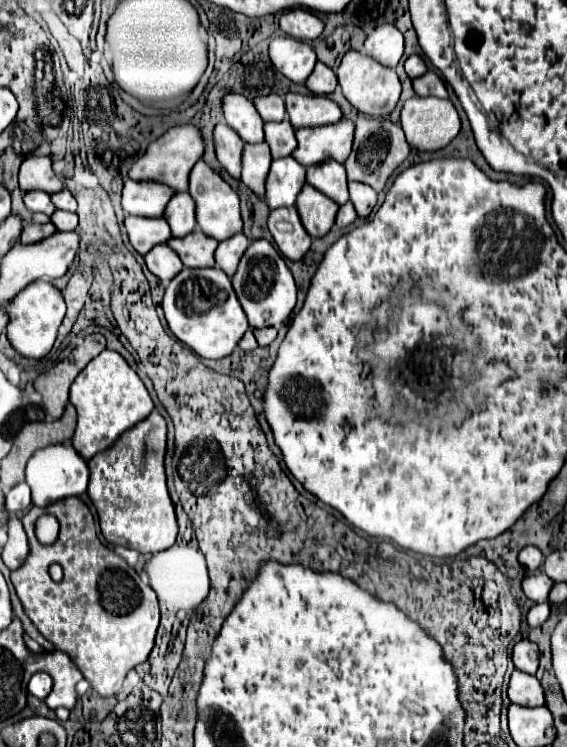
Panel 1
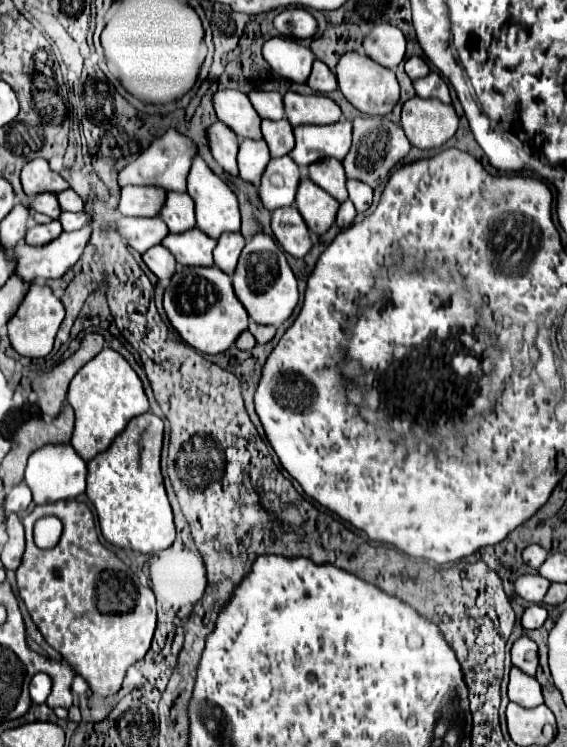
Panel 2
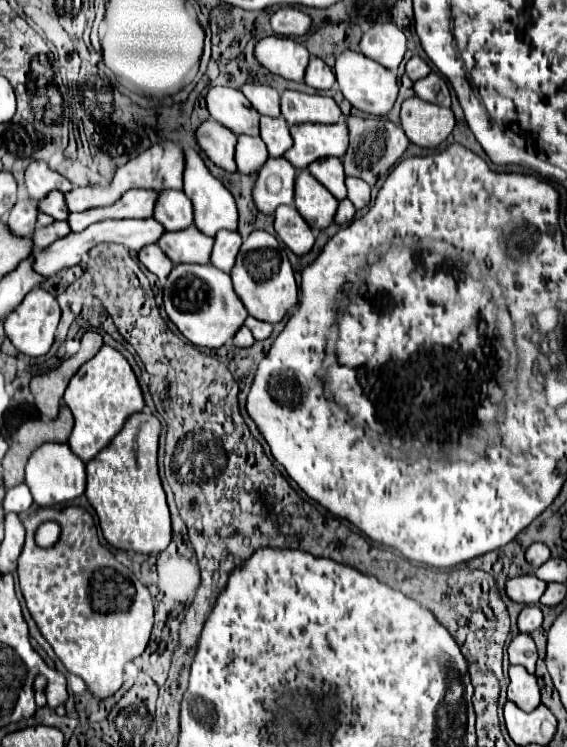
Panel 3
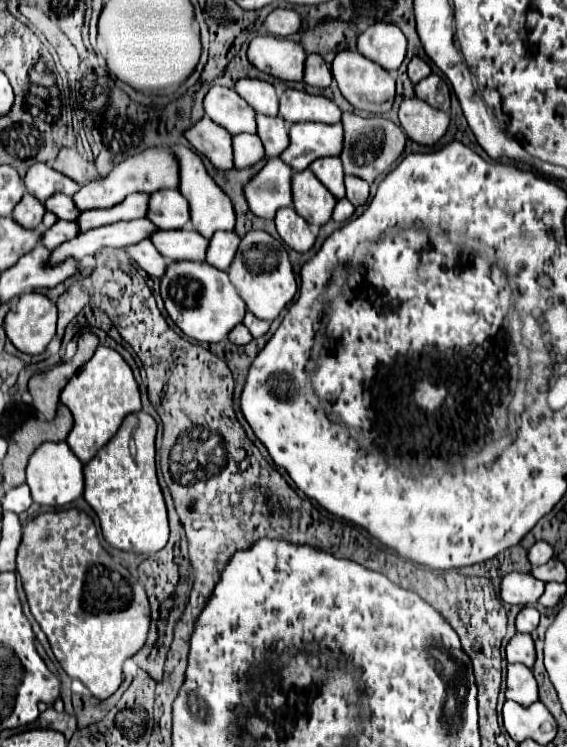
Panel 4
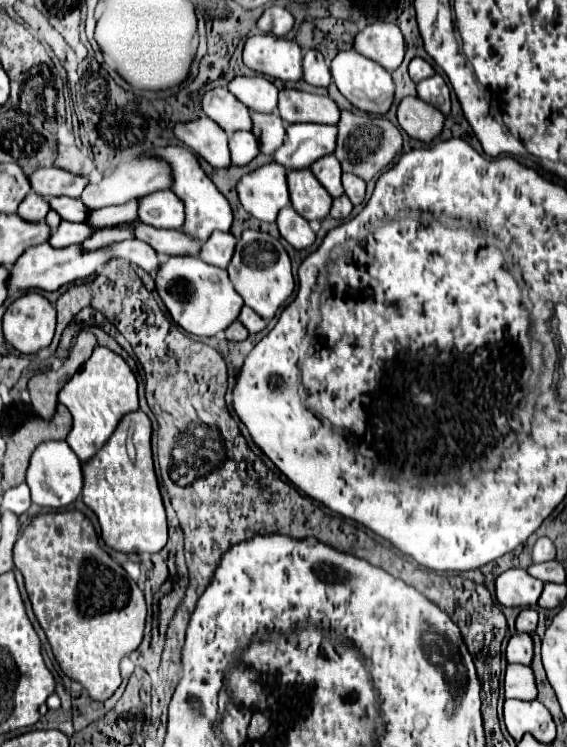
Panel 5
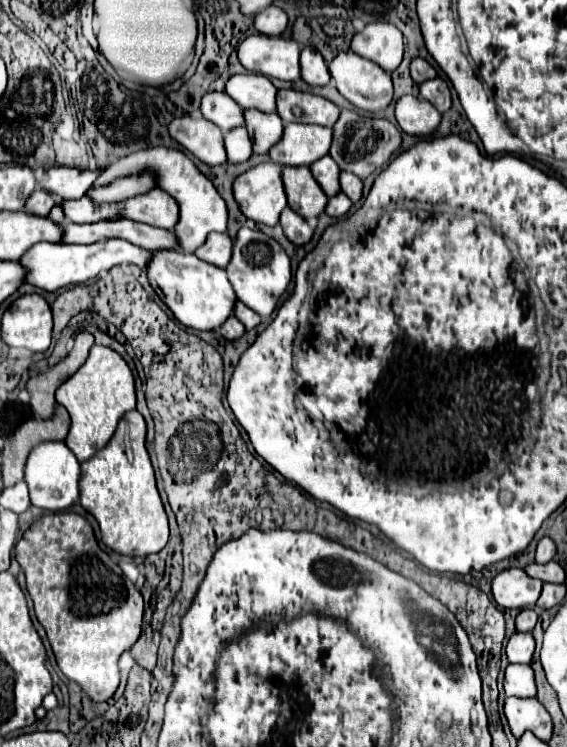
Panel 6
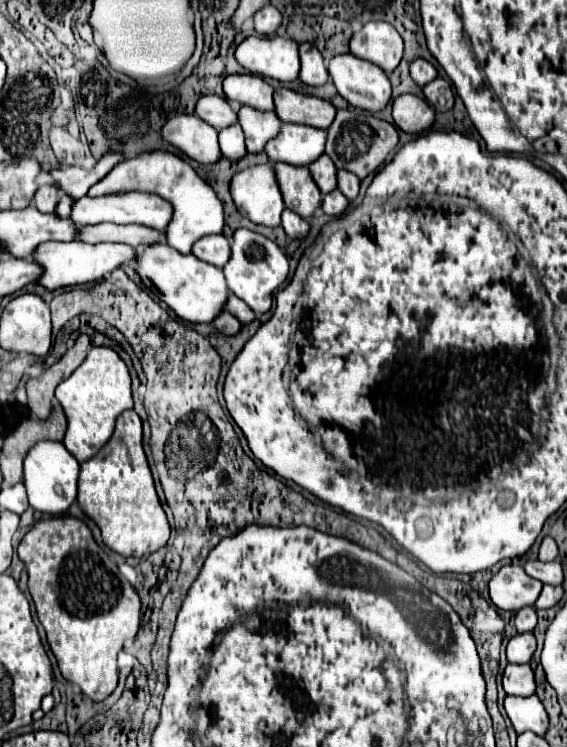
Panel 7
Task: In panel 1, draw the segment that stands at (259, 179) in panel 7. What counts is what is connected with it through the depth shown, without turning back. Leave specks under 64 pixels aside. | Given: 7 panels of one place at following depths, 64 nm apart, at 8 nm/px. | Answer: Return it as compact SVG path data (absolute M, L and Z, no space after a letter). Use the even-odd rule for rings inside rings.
M292 156L272 162L266 182L266 204L270 210L280 206L294 206L296 196L306 184L306 168Z

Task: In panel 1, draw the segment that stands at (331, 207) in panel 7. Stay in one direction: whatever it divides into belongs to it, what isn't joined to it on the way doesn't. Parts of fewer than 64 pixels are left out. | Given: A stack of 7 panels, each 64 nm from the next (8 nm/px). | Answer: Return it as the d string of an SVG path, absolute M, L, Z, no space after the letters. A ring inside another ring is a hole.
M346 202L344 206L340 206L340 210L338 210L338 216L336 216L336 226L338 228L348 228L350 224L354 224L356 222L356 210L354 210L354 206L352 206L352 202Z

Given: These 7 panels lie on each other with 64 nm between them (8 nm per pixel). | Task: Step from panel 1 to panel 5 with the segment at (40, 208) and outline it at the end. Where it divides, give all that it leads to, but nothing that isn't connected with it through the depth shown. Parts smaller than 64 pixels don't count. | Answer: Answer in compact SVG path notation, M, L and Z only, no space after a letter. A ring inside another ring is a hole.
M58 196L58 198L50 198L48 204L52 210L56 210L60 214L62 220L68 220L68 222L84 222L86 220L86 206L82 202L78 202L76 198Z

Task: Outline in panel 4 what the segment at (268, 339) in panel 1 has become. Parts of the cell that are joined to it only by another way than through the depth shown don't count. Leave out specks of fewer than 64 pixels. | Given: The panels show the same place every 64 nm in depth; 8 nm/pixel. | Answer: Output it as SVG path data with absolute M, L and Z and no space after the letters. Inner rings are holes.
M246 312L242 324L246 324L246 328L250 330L250 334L252 334L254 338L260 338L260 336L264 336L264 334L270 330L270 322L258 320L258 318L256 318L254 314L250 314L250 312Z

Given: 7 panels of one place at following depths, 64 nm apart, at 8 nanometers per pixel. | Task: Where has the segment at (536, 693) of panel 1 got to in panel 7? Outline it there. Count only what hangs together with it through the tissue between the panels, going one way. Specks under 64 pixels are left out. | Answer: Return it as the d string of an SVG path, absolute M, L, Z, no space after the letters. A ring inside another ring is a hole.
M508 664L504 670L502 686L510 696L532 696L536 690L534 672L528 664Z

